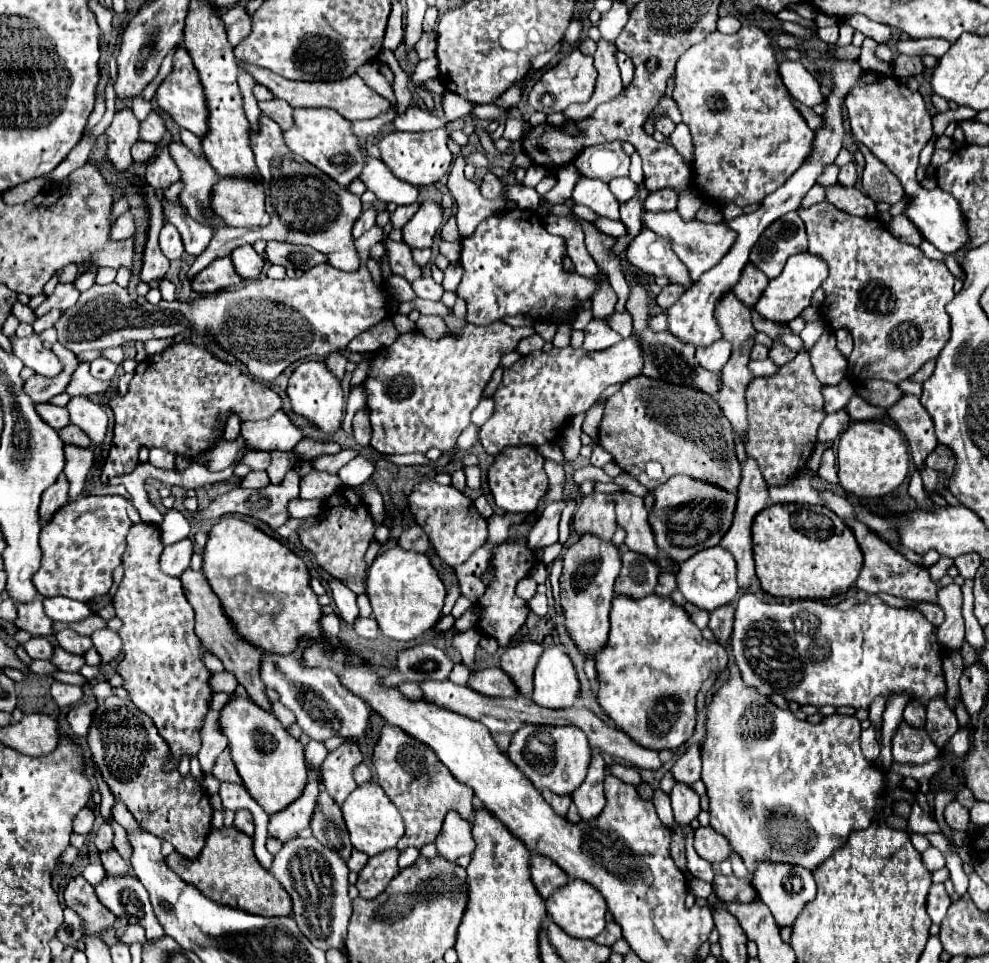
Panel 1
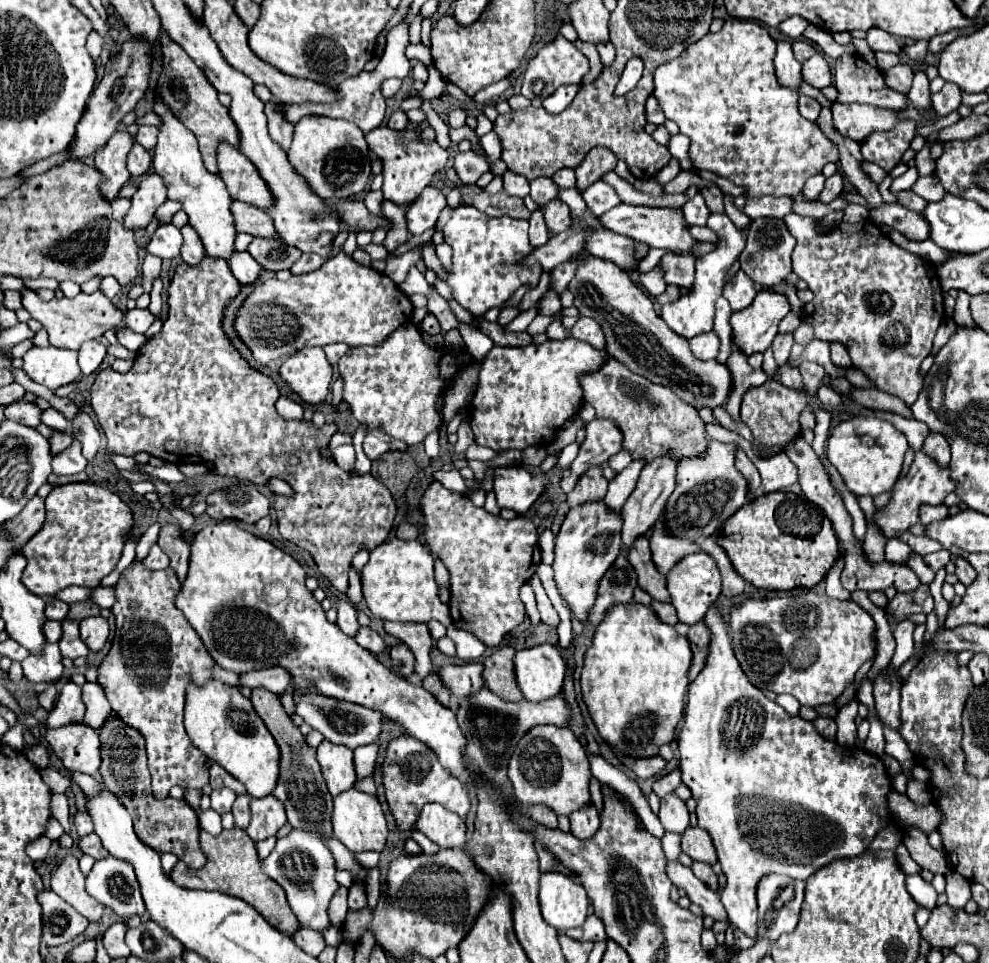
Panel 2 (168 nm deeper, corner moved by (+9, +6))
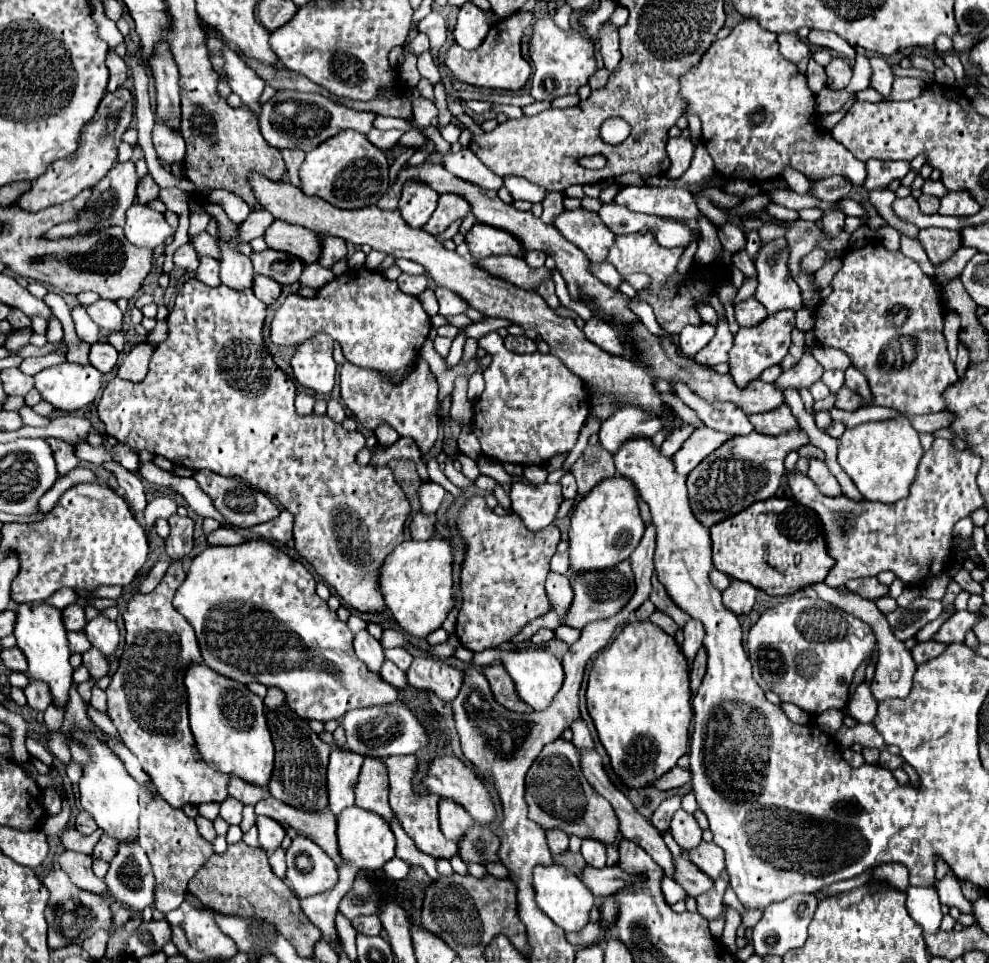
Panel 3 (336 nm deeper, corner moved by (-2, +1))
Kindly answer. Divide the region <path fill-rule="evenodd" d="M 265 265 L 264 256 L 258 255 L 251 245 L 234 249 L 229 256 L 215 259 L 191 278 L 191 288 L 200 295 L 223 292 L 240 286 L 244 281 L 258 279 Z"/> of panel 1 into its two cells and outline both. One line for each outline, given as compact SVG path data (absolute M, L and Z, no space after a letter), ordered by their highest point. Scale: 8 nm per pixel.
M251 245L237 247L228 257L231 258L237 274L245 281L258 279L265 265L264 256L258 255Z
M226 256L215 259L205 269L194 275L190 281L195 293L210 295L223 292L231 287L238 287L245 280L237 274L231 258Z

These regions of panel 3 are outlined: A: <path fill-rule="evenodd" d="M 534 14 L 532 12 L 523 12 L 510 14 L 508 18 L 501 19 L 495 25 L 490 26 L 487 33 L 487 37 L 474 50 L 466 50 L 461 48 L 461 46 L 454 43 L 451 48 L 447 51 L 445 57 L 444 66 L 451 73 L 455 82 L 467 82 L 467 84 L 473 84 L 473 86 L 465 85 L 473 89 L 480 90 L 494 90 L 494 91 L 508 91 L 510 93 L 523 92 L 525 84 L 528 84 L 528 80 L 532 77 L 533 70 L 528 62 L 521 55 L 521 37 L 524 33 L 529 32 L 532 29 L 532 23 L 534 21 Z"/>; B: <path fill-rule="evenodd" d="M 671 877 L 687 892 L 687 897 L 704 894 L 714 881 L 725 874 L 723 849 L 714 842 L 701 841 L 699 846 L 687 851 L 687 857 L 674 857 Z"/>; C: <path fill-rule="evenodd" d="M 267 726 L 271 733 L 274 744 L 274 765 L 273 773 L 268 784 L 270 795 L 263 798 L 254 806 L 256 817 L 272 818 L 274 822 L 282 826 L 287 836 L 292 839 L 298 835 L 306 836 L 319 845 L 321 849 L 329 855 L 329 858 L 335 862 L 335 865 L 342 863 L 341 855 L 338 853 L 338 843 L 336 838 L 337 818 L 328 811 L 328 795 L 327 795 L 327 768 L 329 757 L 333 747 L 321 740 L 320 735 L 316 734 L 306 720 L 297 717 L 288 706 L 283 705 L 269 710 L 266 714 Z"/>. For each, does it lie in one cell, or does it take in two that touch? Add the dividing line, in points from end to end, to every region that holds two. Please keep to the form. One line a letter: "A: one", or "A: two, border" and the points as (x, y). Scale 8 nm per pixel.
A: one
B: two, border (687, 856), (694, 865), (713, 881)
C: two, border (269, 795), (299, 809), (327, 810)

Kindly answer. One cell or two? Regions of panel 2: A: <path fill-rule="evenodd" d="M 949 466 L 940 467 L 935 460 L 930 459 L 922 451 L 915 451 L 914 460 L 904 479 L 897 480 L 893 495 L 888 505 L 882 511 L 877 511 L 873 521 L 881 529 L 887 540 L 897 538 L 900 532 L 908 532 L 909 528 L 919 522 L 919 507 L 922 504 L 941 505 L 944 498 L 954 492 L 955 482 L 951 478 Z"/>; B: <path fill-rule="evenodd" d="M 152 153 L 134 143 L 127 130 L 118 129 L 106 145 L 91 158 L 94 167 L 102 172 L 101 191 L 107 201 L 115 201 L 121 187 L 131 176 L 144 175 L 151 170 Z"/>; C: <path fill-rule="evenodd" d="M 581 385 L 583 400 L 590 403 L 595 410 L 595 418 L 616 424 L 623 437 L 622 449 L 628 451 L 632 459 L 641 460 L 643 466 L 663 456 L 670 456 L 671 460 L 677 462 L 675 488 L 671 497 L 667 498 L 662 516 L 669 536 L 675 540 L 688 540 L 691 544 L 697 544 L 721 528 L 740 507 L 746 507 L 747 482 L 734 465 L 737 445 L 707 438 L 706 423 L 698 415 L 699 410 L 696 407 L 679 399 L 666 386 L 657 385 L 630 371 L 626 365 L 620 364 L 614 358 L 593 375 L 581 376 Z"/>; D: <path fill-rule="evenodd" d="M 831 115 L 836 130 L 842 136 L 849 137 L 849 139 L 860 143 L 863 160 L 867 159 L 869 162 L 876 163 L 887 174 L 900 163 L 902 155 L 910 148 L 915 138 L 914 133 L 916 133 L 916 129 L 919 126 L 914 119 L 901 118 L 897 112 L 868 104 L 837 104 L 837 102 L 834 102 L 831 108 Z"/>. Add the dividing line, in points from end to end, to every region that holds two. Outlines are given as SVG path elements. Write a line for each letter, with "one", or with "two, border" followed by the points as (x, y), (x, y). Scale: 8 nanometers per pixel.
A: one
B: two, border (134, 143), (126, 154), (126, 168), (130, 176)
C: two, border (709, 439), (708, 449), (702, 455), (692, 456), (677, 462)
D: two, border (901, 118), (888, 129), (874, 129), (860, 143)

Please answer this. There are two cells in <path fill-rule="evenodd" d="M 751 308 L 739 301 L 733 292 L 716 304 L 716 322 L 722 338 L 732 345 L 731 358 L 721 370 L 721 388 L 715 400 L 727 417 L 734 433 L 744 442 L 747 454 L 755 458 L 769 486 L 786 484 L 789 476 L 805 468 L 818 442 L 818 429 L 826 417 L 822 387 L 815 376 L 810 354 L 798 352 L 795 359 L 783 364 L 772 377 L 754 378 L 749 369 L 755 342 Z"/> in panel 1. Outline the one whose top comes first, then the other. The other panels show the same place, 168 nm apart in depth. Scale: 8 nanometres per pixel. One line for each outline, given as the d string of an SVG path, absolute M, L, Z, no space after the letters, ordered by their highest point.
M727 292L726 295L716 304L716 322L722 332L722 338L726 339L732 345L731 358L727 361L721 370L721 388L716 393L715 400L719 405L723 415L727 417L734 433L737 433L744 441L748 435L748 415L746 402L746 389L748 384L751 384L754 375L749 369L751 359L752 347L756 345L755 342L755 327L753 327L751 308L739 301L733 292Z
M798 352L791 362L783 364L772 377L753 378L751 384L748 384L746 389L748 435L743 441L744 448L759 464L759 470L769 486L783 486L789 476L806 467L807 460L818 442L818 429L826 417L823 408L823 386L815 376L810 354L802 352Z

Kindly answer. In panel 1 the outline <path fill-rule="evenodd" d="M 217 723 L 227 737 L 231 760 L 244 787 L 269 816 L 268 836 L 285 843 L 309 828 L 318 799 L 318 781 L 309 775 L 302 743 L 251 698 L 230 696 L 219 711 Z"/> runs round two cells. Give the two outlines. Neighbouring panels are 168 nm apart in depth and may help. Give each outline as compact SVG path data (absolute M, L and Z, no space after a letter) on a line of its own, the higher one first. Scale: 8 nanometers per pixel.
M230 696L219 711L219 731L227 737L231 760L247 792L268 816L278 813L299 798L309 780L304 746L292 737L271 713L251 698Z
M309 777L299 798L282 811L269 816L268 836L285 843L298 836L303 829L309 828L317 799L318 781L314 777Z

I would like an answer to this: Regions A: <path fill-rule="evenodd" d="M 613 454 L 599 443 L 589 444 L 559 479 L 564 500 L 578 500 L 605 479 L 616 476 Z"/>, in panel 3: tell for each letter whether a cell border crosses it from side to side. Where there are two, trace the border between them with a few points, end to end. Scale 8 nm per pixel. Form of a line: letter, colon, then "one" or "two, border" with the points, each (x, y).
A: two, border (570, 471), (576, 483), (577, 495), (579, 497)

